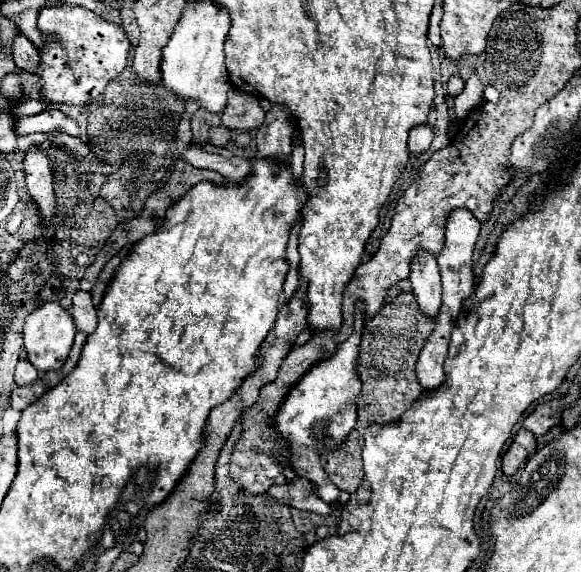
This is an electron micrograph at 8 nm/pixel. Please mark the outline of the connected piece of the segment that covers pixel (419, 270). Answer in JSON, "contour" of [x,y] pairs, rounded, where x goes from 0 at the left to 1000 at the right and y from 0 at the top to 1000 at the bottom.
{"contour":[[[737,437],[716,441],[706,462],[706,493],[709,493],[709,507],[716,510],[716,524],[723,538],[737,552],[750,552],[761,528],[757,524],[761,503],[757,503],[757,479],[747,444],[740,444]]]}

